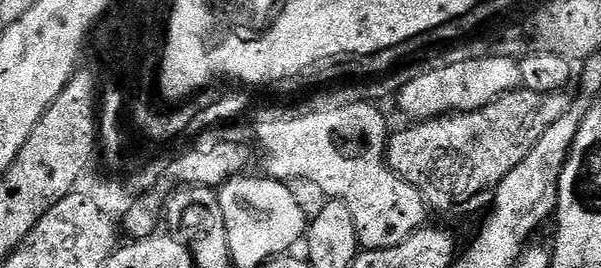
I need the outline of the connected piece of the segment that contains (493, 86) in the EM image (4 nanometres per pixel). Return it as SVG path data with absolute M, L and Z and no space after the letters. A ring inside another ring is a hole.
M486 56L415 77L398 92L398 100L400 111L408 121L432 121L441 115L477 111L520 86L520 65L517 60Z

